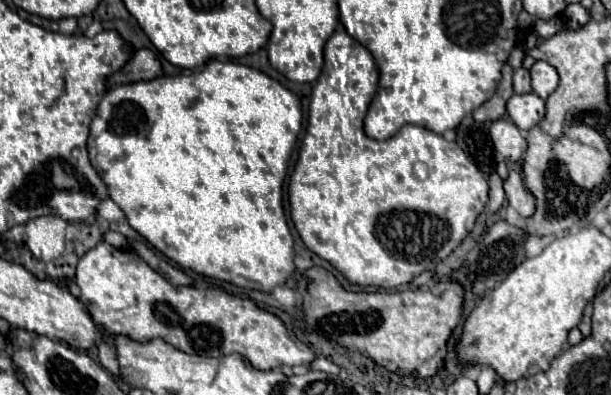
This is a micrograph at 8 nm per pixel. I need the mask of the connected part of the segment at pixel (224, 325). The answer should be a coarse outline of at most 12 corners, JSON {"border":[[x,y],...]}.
{"border":[[105,241],[77,285],[109,337],[259,371],[317,357],[277,315],[175,289]]}

